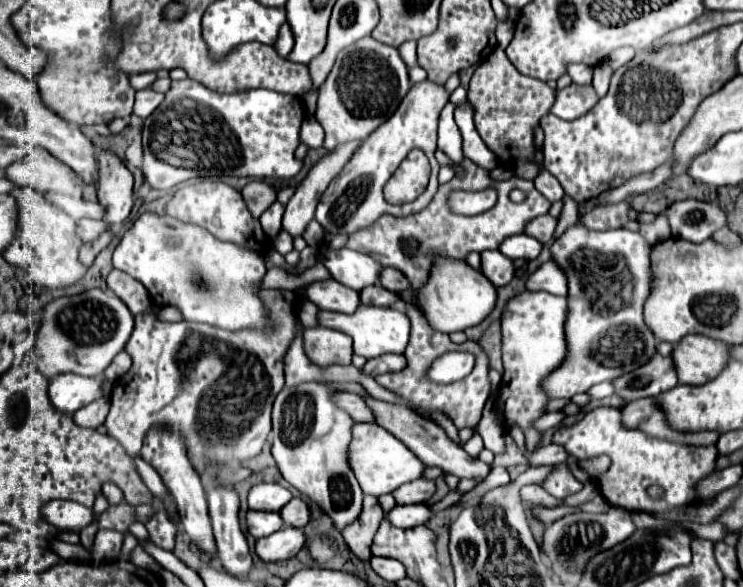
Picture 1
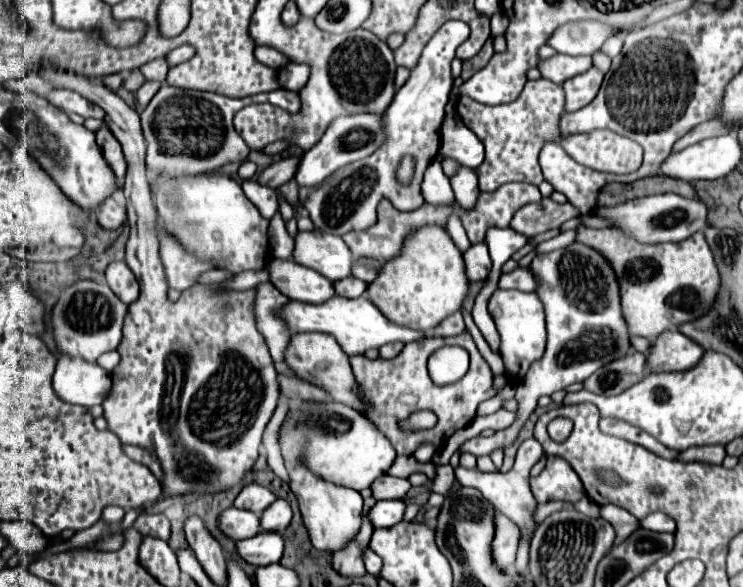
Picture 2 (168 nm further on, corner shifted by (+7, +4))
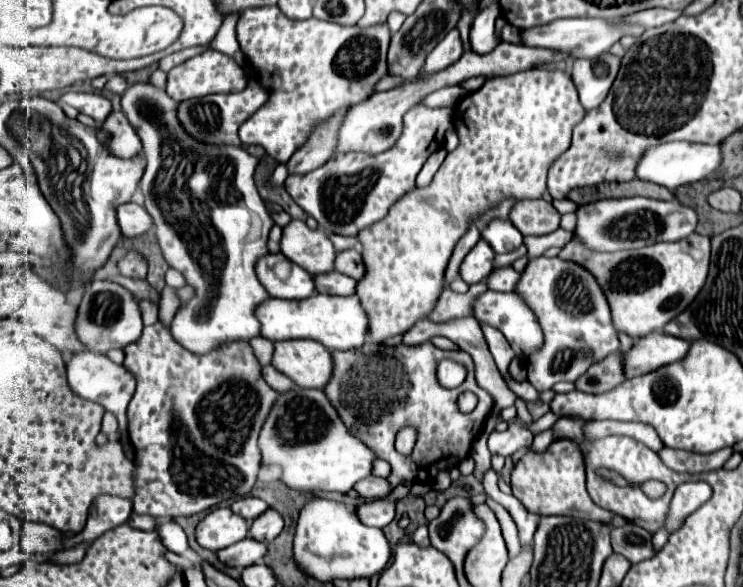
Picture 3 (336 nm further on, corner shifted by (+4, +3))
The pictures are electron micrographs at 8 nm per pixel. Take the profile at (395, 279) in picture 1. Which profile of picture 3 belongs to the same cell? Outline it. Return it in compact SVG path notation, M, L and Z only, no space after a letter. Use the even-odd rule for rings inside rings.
M348 249L348 251L338 253L338 257L336 257L336 271L360 281L366 275L362 253L356 251L356 249Z

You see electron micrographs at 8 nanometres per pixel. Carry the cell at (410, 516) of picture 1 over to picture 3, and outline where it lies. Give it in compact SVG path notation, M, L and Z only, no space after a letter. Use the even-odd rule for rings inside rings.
M392 495L386 499L380 499L380 501L372 501L372 503L368 501L362 507L358 507L358 517L368 527L384 529L386 525L390 525L394 521L394 515L396 515L394 505L396 505L396 499Z

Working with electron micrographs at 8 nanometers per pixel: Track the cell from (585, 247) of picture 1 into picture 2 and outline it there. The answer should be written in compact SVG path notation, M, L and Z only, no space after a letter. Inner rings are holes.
M573 242L565 250L535 256L529 264L529 270L537 278L537 296L543 302L547 316L547 350L541 360L535 360L531 364L523 382L517 386L515 400L519 408L515 422L489 438L475 436L467 440L459 448L459 454L469 452L473 456L489 456L495 450L505 450L517 440L521 428L529 420L541 396L549 396L557 390L563 390L573 382L583 382L595 370L625 356L631 348L627 324L621 316L617 280L601 254L593 252L593 248L585 244ZM589 332L597 332L601 336L587 336Z

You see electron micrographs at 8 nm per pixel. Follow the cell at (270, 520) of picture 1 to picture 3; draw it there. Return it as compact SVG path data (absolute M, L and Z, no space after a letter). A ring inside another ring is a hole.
M222 507L210 511L200 521L200 525L196 527L196 541L206 549L220 551L232 543L246 539L248 531L250 523L244 517L232 513L230 507Z

